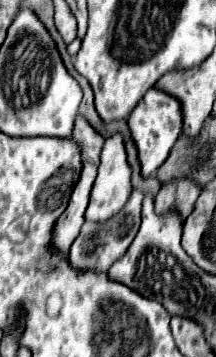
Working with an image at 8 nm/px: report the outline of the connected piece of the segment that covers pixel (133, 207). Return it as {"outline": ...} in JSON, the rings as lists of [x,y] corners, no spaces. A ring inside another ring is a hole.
{"outline":[[[132,190],[128,202],[124,204],[124,208],[112,216],[110,220],[98,224],[98,222],[84,222],[78,238],[72,242],[70,246],[70,262],[76,268],[92,268],[96,272],[106,272],[110,268],[112,262],[116,262],[116,258],[122,258],[124,252],[128,250],[128,246],[132,244],[132,238],[136,236],[136,230],[140,228],[140,208],[142,208],[142,192],[140,190]]]}

